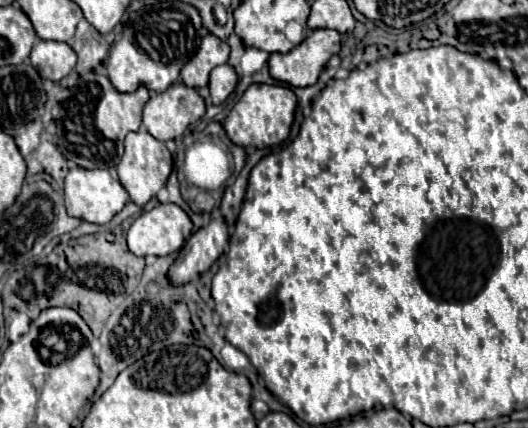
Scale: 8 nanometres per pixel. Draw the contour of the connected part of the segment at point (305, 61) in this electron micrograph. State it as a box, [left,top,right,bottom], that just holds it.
[269,30,341,88]

